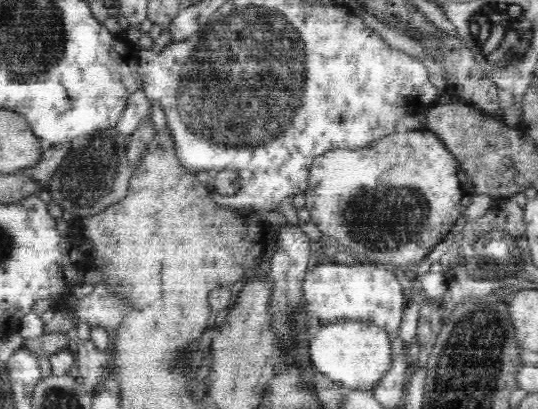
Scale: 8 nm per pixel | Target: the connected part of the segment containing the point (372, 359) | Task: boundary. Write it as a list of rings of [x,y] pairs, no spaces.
[[[341,321],[324,324],[309,345],[312,367],[344,389],[373,390],[386,373],[394,367],[392,340],[389,333],[374,324],[355,321]]]

